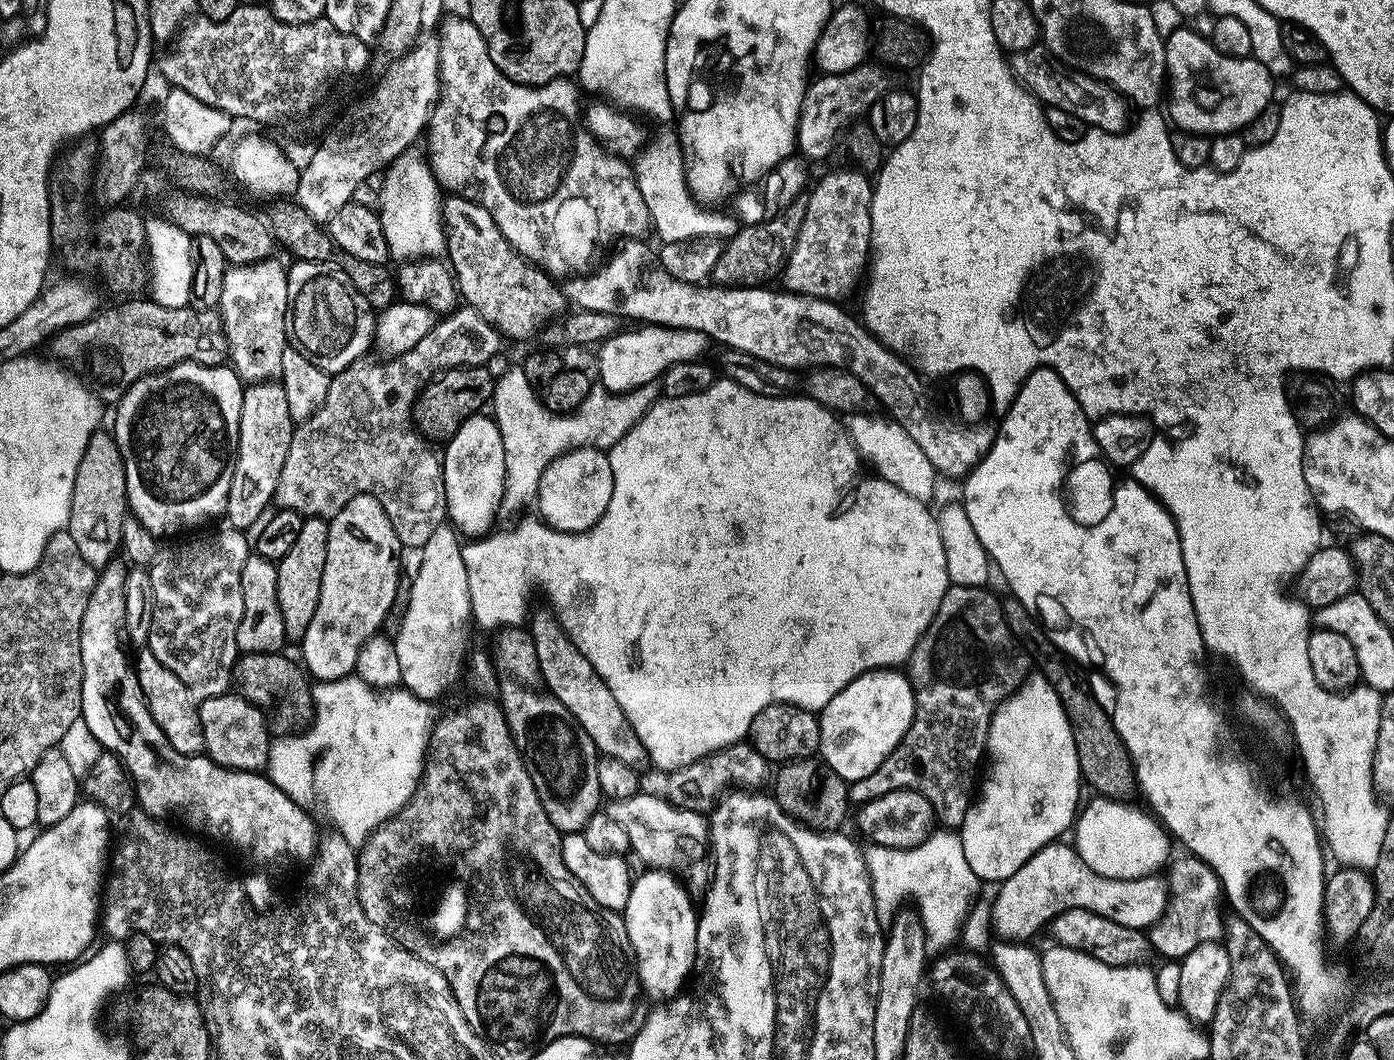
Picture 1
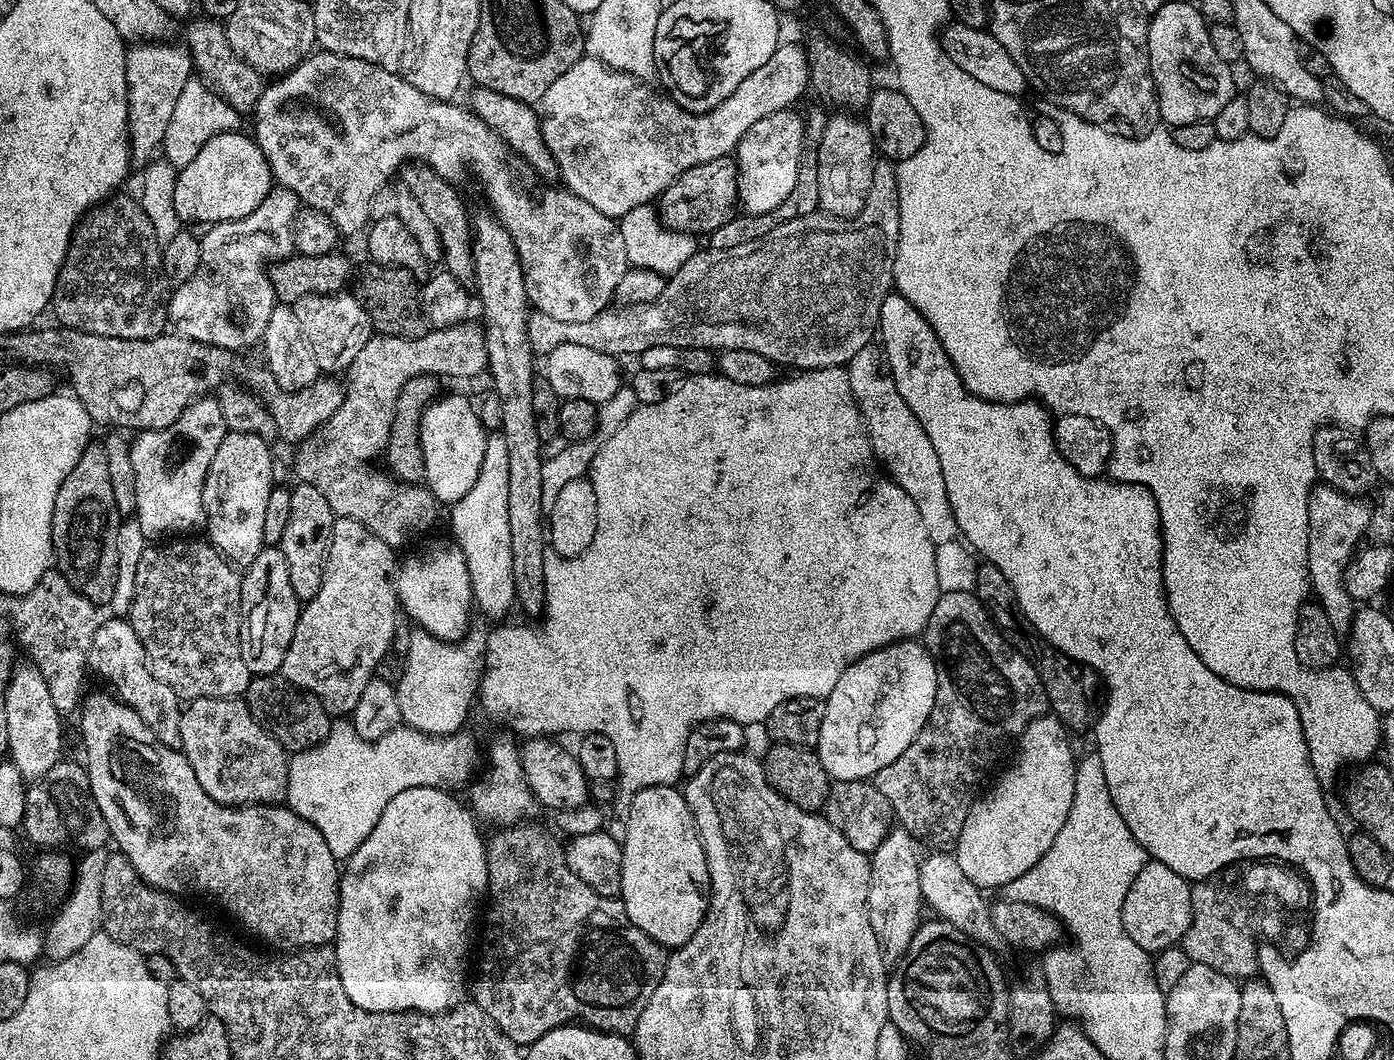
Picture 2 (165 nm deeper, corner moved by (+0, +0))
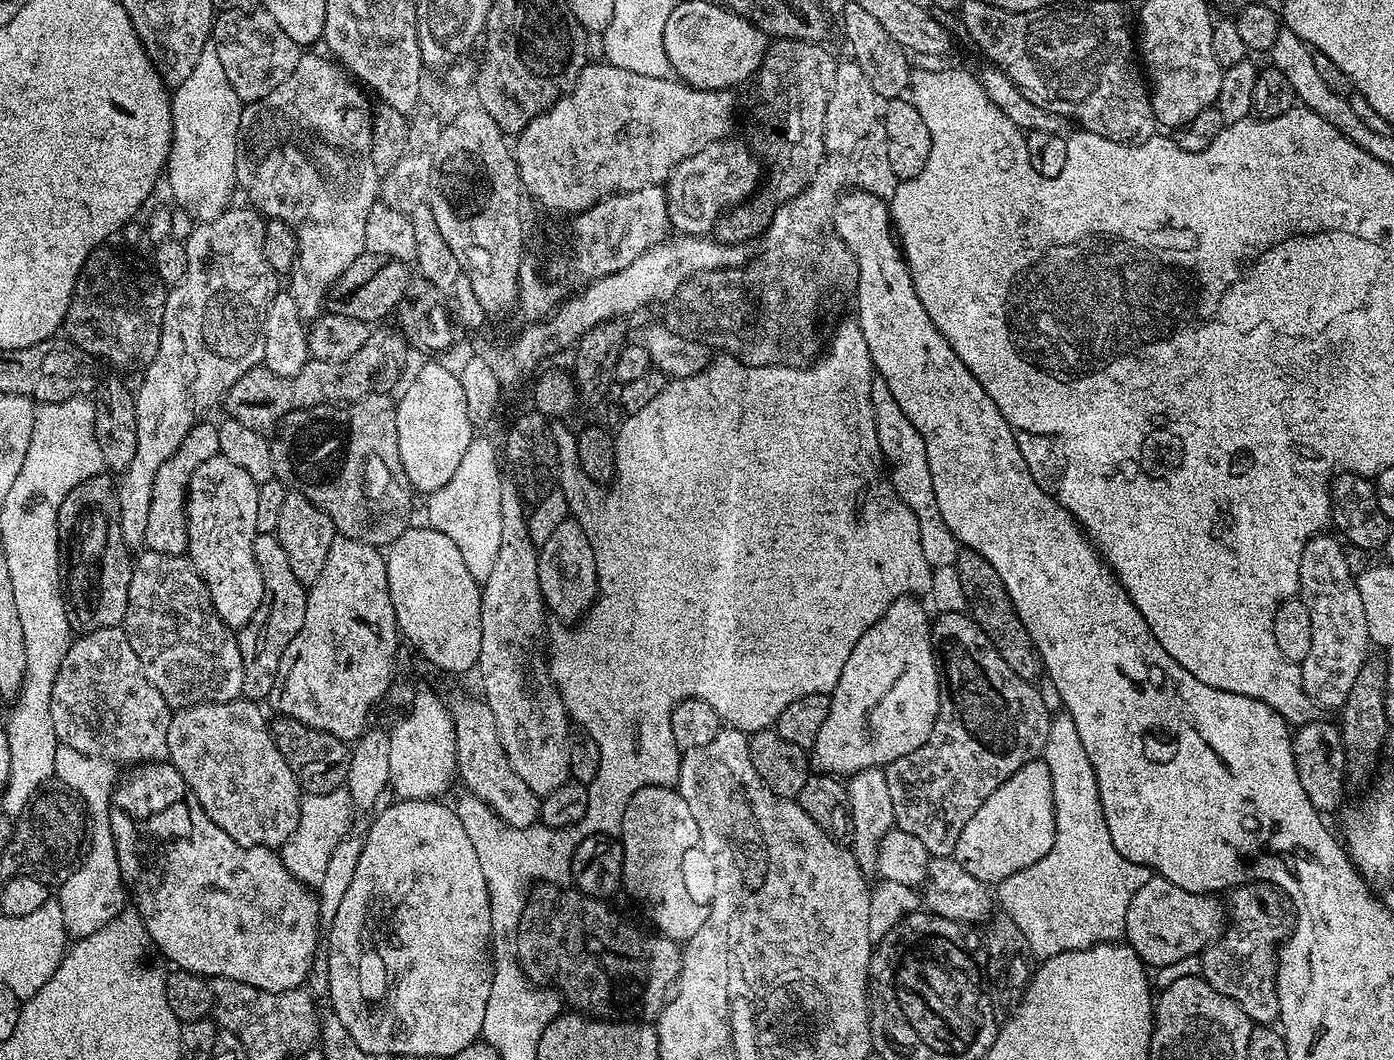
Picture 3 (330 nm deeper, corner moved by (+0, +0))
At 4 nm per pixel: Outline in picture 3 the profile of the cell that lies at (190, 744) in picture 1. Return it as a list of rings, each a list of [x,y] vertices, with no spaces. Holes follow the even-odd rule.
[[[102,627],[83,633],[65,649],[62,665],[55,674],[54,687],[49,696],[48,715],[54,722],[57,743],[70,746],[82,754],[125,764],[162,762],[168,757],[166,736],[169,733],[173,709],[162,694],[146,681],[136,655],[123,627]]]

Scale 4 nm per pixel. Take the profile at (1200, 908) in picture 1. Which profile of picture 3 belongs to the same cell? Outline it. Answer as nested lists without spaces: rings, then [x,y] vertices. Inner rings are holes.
[[[1249,882],[1244,885],[1235,887],[1232,891],[1232,908],[1230,904],[1230,926],[1225,927],[1222,935],[1204,949],[1202,955],[1199,957],[1200,963],[1199,971],[1202,973],[1204,981],[1210,986],[1214,986],[1214,990],[1218,990],[1218,994],[1226,994],[1232,1000],[1238,1002],[1238,1006],[1242,1006],[1242,1010],[1252,1020],[1253,1025],[1256,1026],[1272,1026],[1280,1019],[1280,1003],[1278,1002],[1278,990],[1276,989],[1276,966],[1278,963],[1278,943],[1276,939],[1280,936],[1280,904],[1282,905],[1282,896],[1273,885],[1263,882]]]

